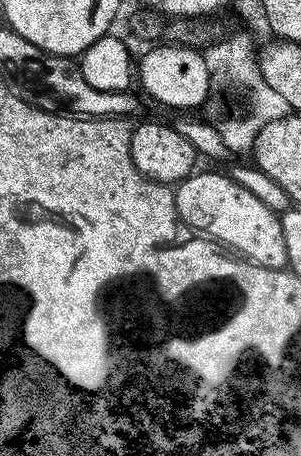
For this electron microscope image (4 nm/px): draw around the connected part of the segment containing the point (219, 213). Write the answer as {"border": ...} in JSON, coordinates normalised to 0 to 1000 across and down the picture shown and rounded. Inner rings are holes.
{"border":[[[645,375],[585,406],[588,469],[658,511],[704,522],[811,568],[877,588],[947,588],[947,533],[934,485],[834,417],[794,408],[771,384],[734,377]]]}

